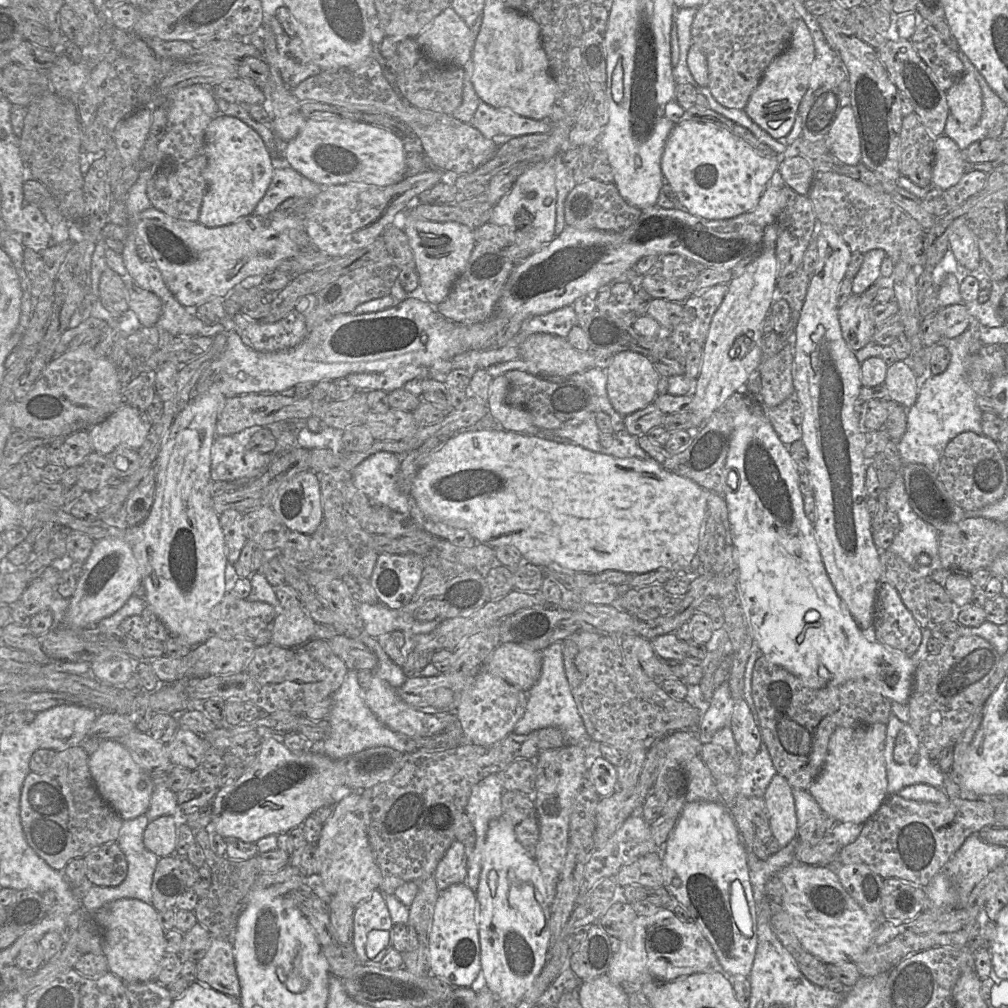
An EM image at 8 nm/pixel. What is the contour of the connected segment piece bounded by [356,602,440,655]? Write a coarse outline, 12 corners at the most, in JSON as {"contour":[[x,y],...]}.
{"contour":[[356,602],[365,634],[377,638],[404,632],[402,651],[413,651],[413,636],[429,633],[438,618],[421,622],[381,602]]}

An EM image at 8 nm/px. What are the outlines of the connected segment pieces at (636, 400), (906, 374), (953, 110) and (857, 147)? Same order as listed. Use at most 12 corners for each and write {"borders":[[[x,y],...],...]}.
{"borders":[[[641,353],[606,369],[613,408],[627,416],[657,397],[661,375]],[[903,361],[888,367],[887,399],[906,409],[921,386]],[[964,73],[946,93],[950,114],[964,128],[977,125],[983,98]],[[852,106],[829,133],[829,150],[848,165],[861,163],[861,136]]]}

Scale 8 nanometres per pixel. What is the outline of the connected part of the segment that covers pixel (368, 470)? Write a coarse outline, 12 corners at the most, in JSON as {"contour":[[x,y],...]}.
{"contour":[[376,452],[353,469],[371,504],[409,514],[401,457]]}

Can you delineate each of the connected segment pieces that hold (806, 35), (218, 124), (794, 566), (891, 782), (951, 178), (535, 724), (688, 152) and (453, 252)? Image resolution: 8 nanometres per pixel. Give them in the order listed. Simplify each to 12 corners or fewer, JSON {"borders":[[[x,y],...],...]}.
{"borders":[[[800,18],[744,108],[776,140],[793,127],[815,48]],[[217,115],[205,132],[207,191],[198,221],[253,214],[273,176],[260,135]],[[764,414],[725,467],[754,641],[813,689],[871,681],[916,666],[838,596],[799,475]],[[893,713],[884,758],[888,795],[914,784],[943,790],[944,772],[920,743],[909,763],[894,760],[897,734],[909,723]],[[936,138],[932,186],[949,189],[967,171],[963,151]],[[563,647],[541,651],[541,672],[513,733],[562,730],[588,760],[587,733],[566,678]],[[687,120],[661,170],[685,211],[753,210],[781,161]],[[406,214],[418,292],[437,306],[465,270],[474,230]]]}

